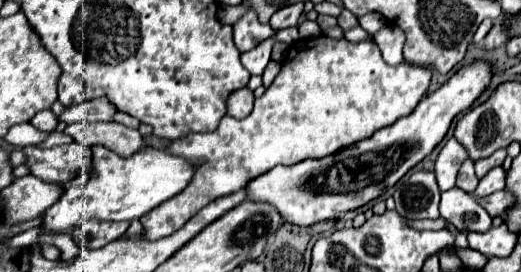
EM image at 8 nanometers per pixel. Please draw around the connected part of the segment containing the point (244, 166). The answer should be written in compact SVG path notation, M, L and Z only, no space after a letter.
M328 37L296 41L286 51L280 73L264 95L254 101L254 109L246 119L224 115L214 131L188 133L170 141L164 151L188 159L196 171L178 195L142 215L144 239L156 241L172 235L210 201L242 189L248 179L276 165L332 155L358 139L370 137L380 127L396 123L414 111L428 85L428 67L412 63L392 67L382 59L374 41L352 43Z

